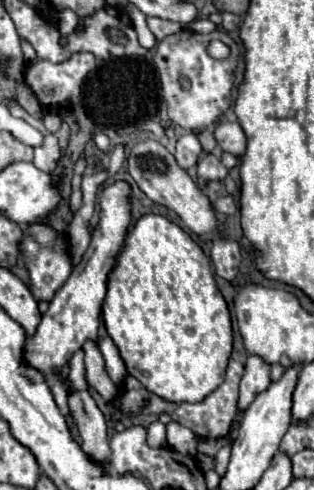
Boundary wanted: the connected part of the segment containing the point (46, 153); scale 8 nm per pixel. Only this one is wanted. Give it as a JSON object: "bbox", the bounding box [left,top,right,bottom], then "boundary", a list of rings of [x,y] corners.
{"bbox":[34,135,62,171],"boundary":[[[54,135],[44,137],[42,145],[38,145],[34,149],[34,165],[40,171],[54,171],[58,161],[60,161],[60,157],[62,157],[60,143],[58,143],[58,137],[54,137]]]}

